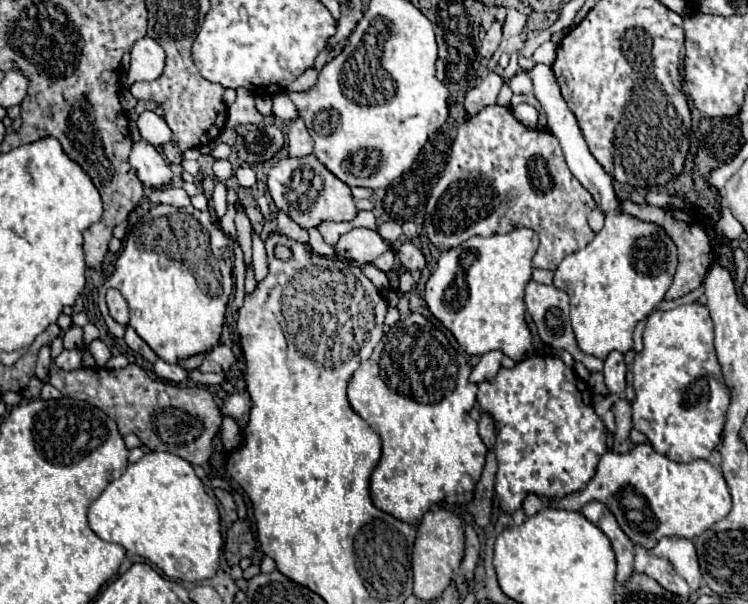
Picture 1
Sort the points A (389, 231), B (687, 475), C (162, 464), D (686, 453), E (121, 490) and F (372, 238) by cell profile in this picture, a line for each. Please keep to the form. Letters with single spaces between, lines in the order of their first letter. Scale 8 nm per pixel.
A
B
C E
D
F

